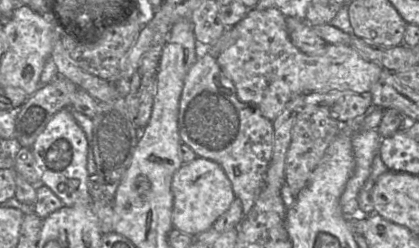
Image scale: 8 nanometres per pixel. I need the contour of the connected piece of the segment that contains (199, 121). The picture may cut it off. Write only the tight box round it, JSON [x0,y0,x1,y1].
[178,54,274,215]

